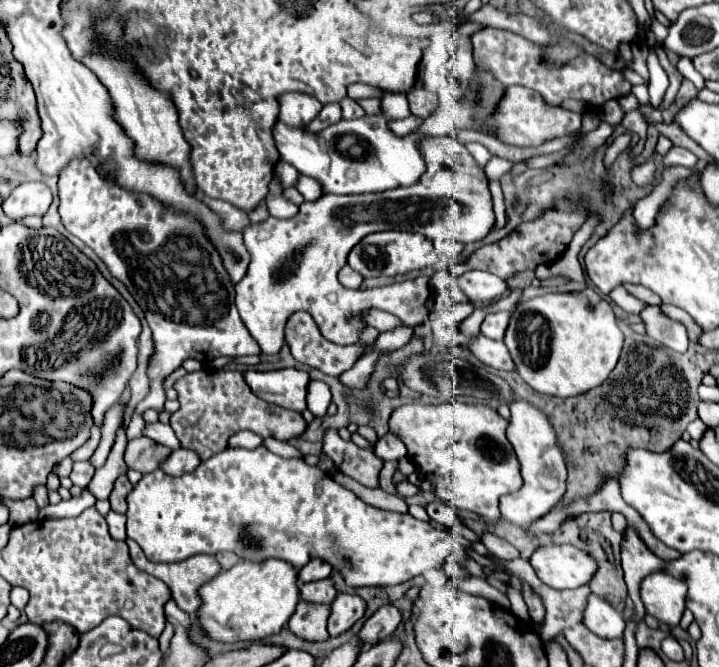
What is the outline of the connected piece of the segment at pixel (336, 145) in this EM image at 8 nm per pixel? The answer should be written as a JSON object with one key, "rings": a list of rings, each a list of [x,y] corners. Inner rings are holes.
{"rings":[[[384,94],[382,98],[384,116],[364,116],[356,120],[340,120],[324,128],[322,132],[308,132],[306,128],[292,128],[284,122],[272,126],[274,144],[280,152],[280,162],[292,164],[300,174],[320,180],[324,192],[330,194],[366,194],[366,192],[384,192],[400,186],[416,184],[424,174],[424,160],[416,142],[422,140],[422,134],[396,136],[388,132],[386,122],[390,118],[408,116],[408,100],[404,94]],[[406,102],[406,112],[404,112]]]}

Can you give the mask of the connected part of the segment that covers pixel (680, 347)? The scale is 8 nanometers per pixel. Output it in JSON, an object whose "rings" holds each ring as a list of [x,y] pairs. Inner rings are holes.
{"rings":[[[650,308],[642,310],[640,316],[646,324],[648,336],[658,340],[662,346],[672,348],[676,352],[686,352],[688,350],[688,334],[686,334],[684,324],[674,322],[670,318],[664,318],[660,314],[660,310],[650,310]]]}

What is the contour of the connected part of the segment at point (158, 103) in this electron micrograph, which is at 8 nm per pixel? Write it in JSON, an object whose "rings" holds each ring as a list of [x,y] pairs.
{"rings":[[[108,12],[102,18],[94,20],[94,32],[96,32],[96,50],[86,54],[82,58],[82,64],[88,66],[98,80],[106,86],[112,108],[114,108],[114,118],[116,122],[124,128],[124,132],[130,136],[134,142],[134,156],[138,160],[150,162],[150,164],[166,164],[172,166],[180,172],[180,180],[192,196],[196,196],[200,202],[204,202],[212,212],[218,214],[220,226],[226,232],[242,232],[250,220],[248,214],[238,210],[236,206],[224,202],[224,200],[214,200],[208,198],[206,194],[198,192],[198,186],[194,182],[192,166],[190,166],[190,144],[186,142],[182,128],[178,124],[178,110],[168,94],[158,90],[142,72],[142,68],[136,62],[136,56],[130,52],[130,44],[124,40],[124,20],[116,16],[116,12]]]}

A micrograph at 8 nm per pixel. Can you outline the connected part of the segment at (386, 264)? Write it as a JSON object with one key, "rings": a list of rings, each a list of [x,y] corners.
{"rings":[[[388,230],[388,232],[376,232],[362,238],[360,244],[356,244],[348,256],[348,264],[362,274],[364,278],[376,278],[376,276],[398,276],[412,270],[424,270],[436,264],[434,246],[430,240],[426,240],[422,234],[412,232],[400,232],[400,230]]]}

